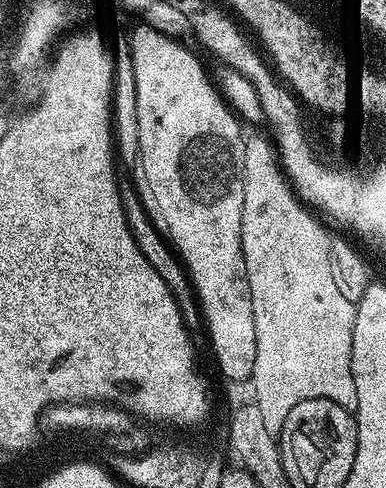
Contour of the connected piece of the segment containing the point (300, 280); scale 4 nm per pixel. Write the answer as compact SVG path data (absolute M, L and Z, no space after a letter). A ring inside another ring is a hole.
M267 134L244 136L244 200L240 240L246 261L246 277L254 309L254 329L258 353L254 361L250 386L254 402L262 409L266 429L279 436L282 425L294 409L307 399L355 400L350 349L356 308L342 297L330 273L330 232L315 219L317 216L297 198L292 184L285 178L277 148Z

